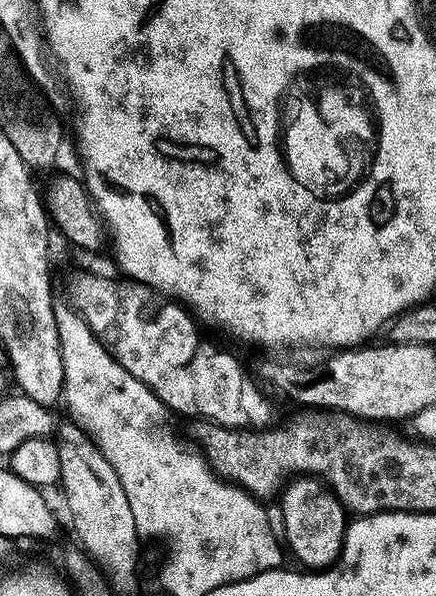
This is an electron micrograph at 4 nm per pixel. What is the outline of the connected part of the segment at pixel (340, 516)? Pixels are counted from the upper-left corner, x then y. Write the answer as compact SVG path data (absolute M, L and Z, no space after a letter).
M299 475L294 479L288 480L281 490L282 497L283 502L280 503L279 509L283 512L283 533L287 536L285 545L289 553L289 548L291 548L292 555L300 561L298 564L311 571L322 571L334 565L339 559L339 553L343 549L343 540L347 534L347 526L349 524L347 510L344 509L334 493L318 477Z

